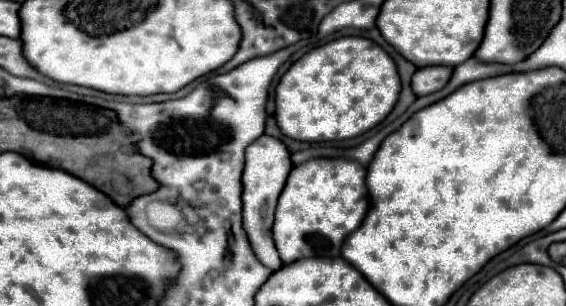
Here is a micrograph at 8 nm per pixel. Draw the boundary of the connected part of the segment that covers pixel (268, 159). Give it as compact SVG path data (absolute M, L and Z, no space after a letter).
M259 136L245 152L245 170L243 170L243 226L247 230L249 242L255 250L255 256L259 258L259 262L267 264L267 268L271 270L279 270L279 266L283 266L279 252L275 248L273 242L273 214L275 214L275 206L277 206L277 198L285 186L285 180L291 172L293 164L291 164L291 154L287 150L287 146L273 138L273 136Z

